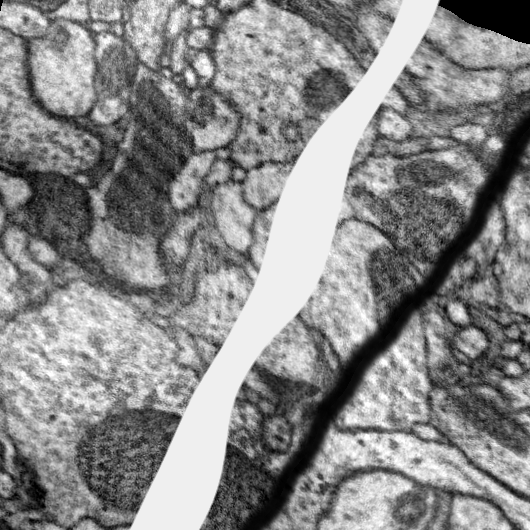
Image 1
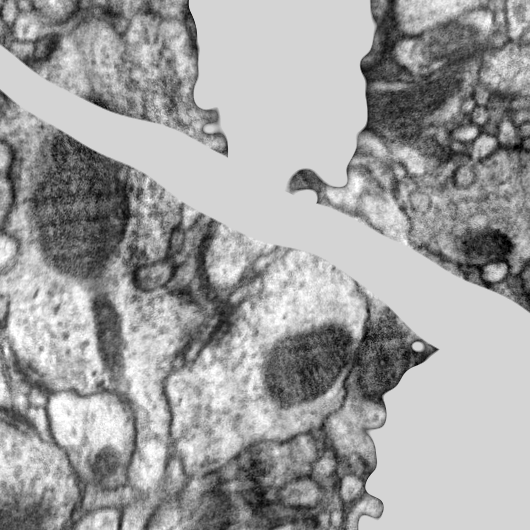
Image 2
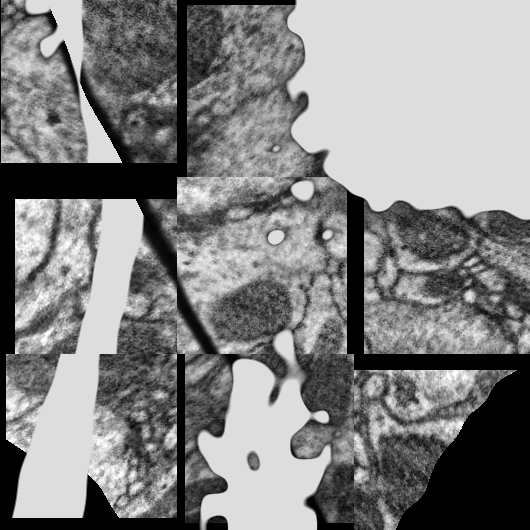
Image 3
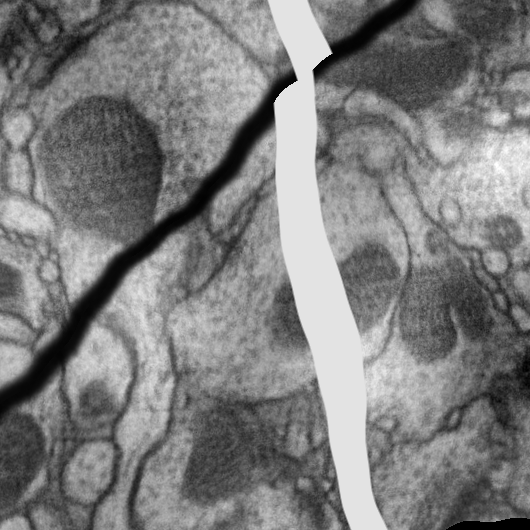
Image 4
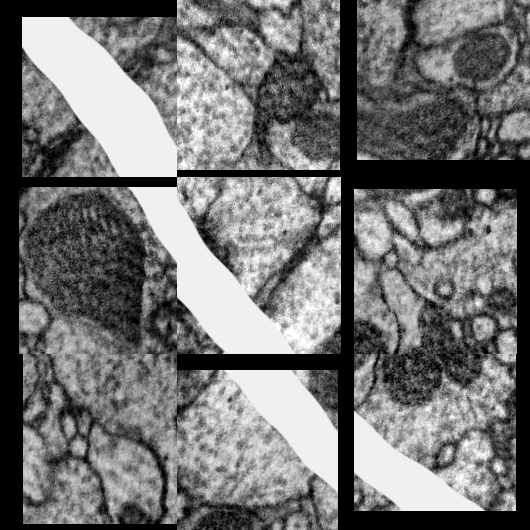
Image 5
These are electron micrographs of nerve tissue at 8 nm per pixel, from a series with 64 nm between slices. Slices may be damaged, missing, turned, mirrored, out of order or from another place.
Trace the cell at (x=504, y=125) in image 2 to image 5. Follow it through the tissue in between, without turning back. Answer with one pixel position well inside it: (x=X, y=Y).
(x=528, y=152)

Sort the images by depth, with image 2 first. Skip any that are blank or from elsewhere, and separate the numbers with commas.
2, 1, 4, 5, 3

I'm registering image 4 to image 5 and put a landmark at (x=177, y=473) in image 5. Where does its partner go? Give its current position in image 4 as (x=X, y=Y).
(x=185, y=354)

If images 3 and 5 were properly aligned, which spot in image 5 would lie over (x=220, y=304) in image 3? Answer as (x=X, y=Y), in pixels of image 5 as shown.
(x=322, y=380)

